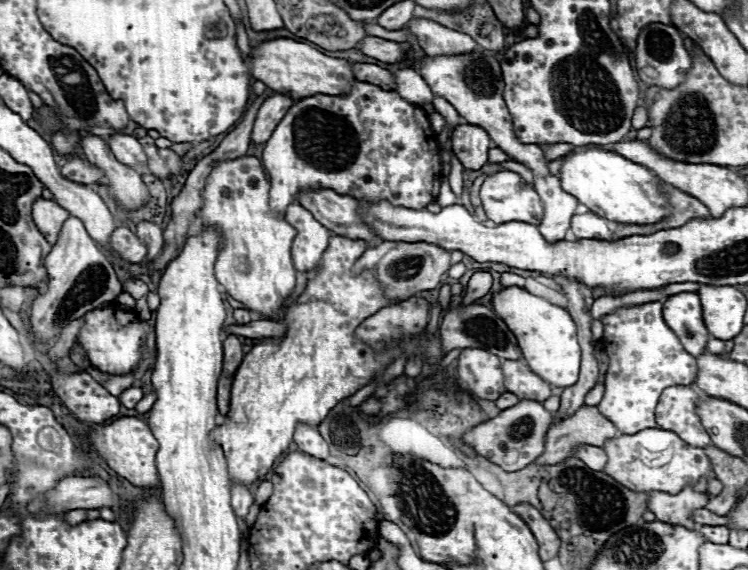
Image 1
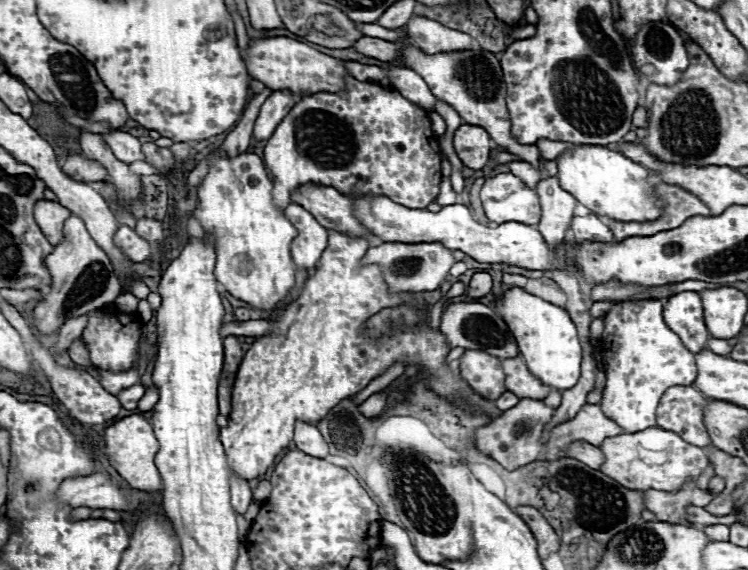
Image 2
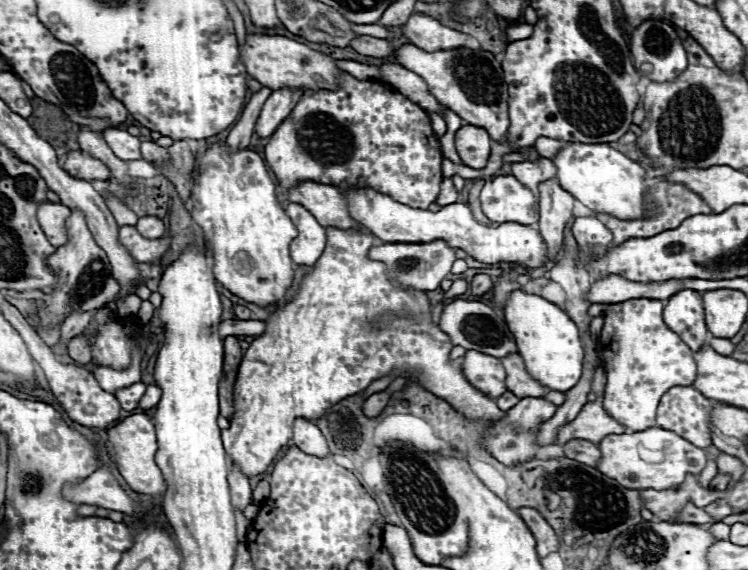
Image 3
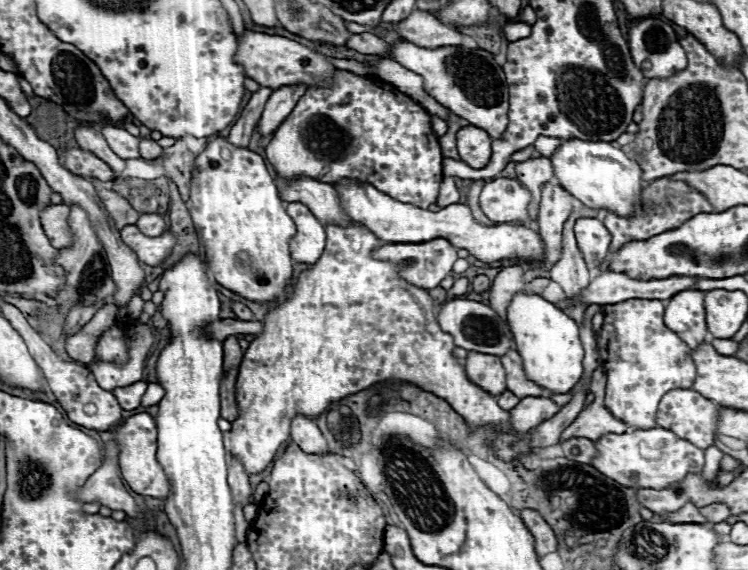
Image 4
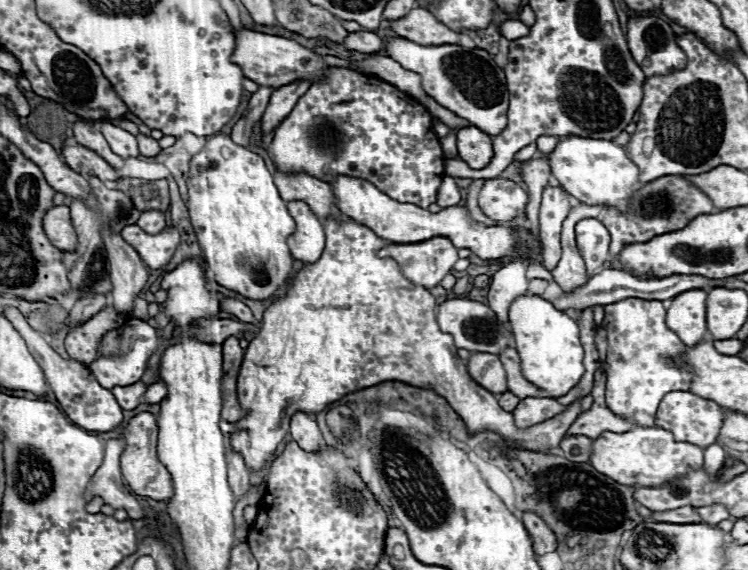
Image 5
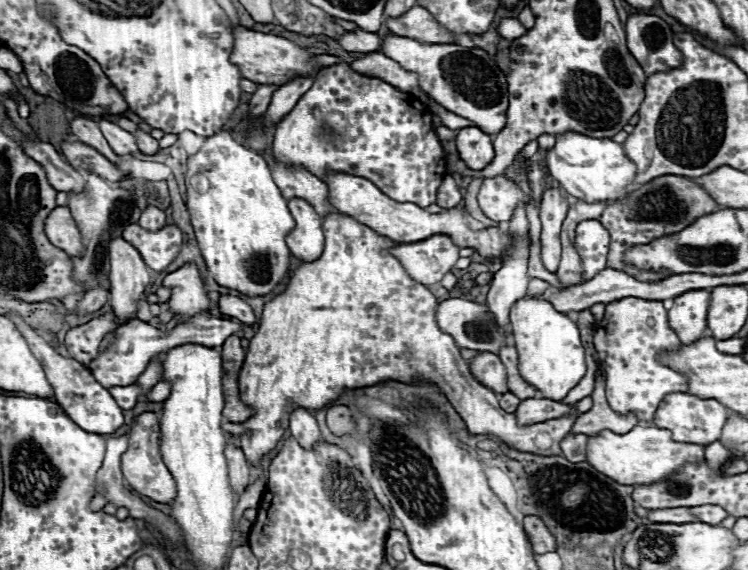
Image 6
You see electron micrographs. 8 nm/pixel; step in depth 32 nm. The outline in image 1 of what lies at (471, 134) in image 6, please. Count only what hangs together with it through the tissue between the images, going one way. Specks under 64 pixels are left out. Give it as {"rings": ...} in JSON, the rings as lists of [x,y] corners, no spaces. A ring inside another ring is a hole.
{"rings":[[[460,124],[452,132],[452,150],[464,168],[480,170],[488,162],[490,138],[480,126]]]}

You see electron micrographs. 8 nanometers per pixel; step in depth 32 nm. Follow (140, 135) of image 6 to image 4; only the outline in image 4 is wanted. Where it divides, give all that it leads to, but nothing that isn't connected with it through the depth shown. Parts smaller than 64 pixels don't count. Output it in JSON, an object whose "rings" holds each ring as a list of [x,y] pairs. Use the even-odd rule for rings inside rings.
{"rings":[[[140,136],[140,154],[142,154],[142,158],[158,158],[164,154],[164,150],[156,144],[156,140]]]}

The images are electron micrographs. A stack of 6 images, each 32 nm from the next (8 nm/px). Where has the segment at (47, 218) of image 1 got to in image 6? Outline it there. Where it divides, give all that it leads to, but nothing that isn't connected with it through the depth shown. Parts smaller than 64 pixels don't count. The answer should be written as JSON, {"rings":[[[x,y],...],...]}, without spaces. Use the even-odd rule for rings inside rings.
{"rings":[[[56,206],[46,218],[46,236],[58,248],[62,248],[68,256],[80,258],[84,254],[82,236],[78,226],[68,210],[68,206]]]}

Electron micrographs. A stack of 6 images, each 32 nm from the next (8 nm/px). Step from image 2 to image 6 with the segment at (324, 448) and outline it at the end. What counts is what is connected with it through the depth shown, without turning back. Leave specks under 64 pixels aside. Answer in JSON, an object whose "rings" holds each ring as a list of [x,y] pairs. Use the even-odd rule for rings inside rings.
{"rings":[[[296,408],[290,414],[290,434],[300,442],[304,448],[312,448],[322,436],[316,424],[316,418],[306,408]]]}

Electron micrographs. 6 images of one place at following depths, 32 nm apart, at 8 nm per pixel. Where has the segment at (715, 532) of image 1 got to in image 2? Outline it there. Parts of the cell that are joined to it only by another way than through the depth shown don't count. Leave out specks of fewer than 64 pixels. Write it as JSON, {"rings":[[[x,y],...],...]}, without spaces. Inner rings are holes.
{"rings":[[[712,524],[712,526],[706,526],[704,532],[706,532],[712,540],[716,540],[716,542],[724,542],[724,540],[728,540],[730,526],[726,526],[726,524]]]}

